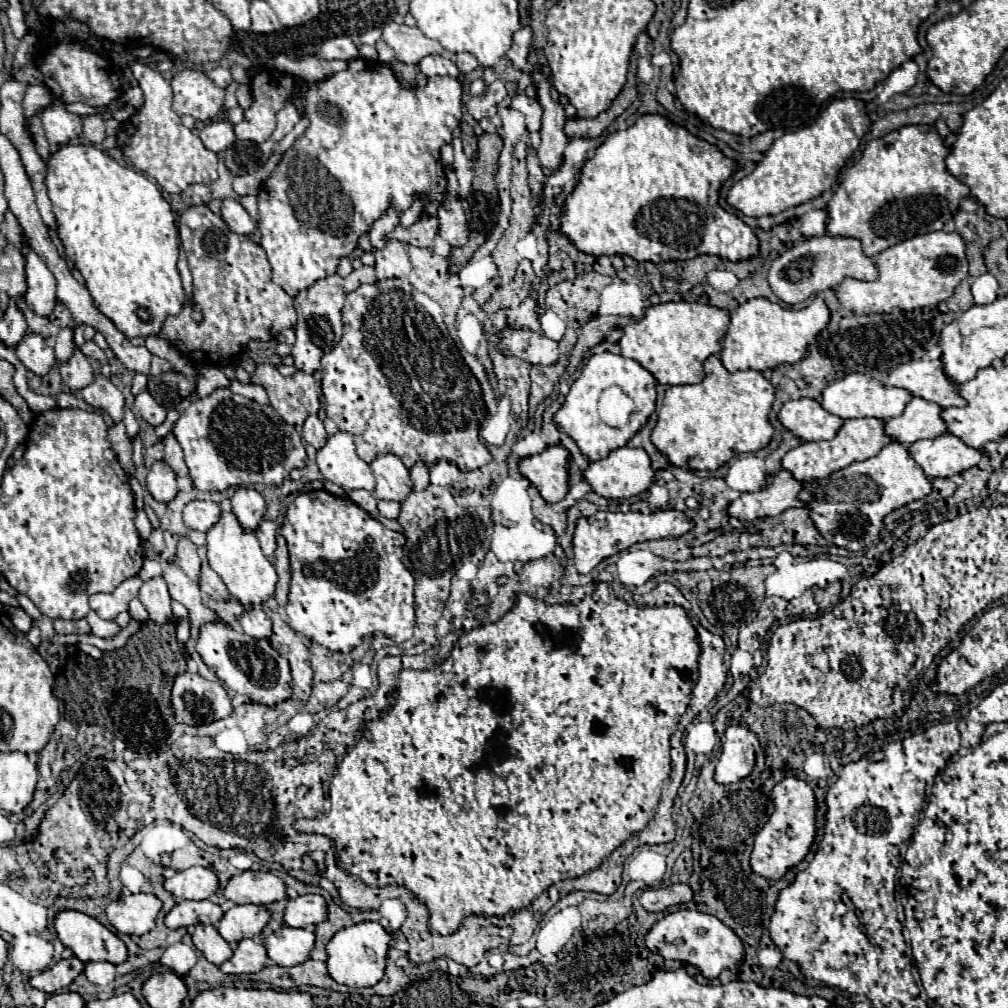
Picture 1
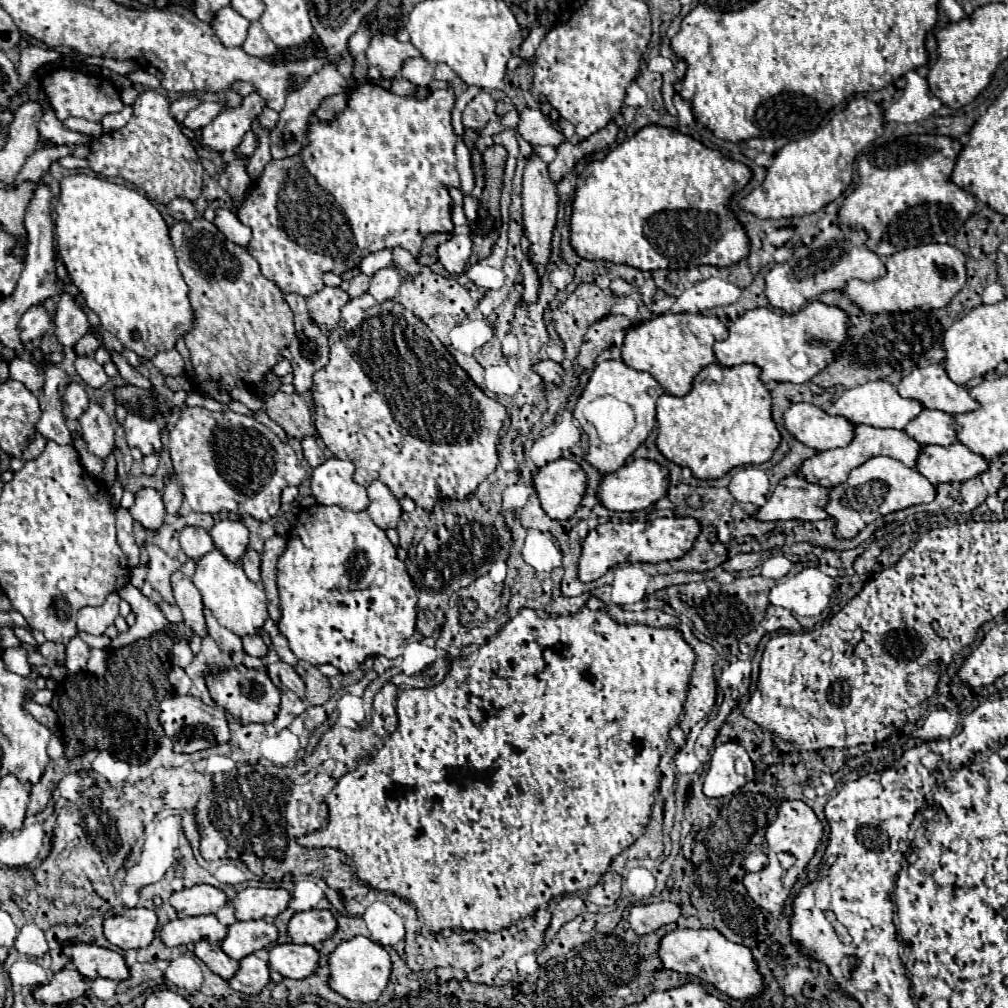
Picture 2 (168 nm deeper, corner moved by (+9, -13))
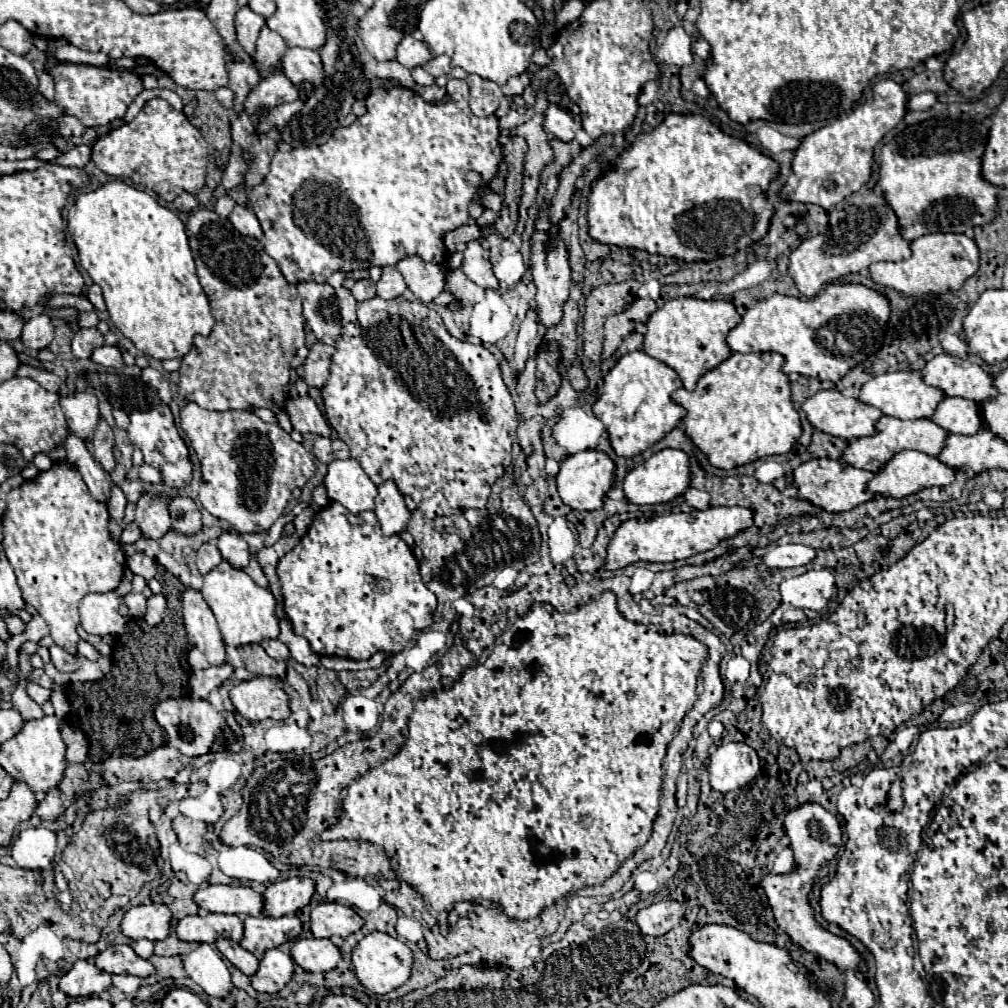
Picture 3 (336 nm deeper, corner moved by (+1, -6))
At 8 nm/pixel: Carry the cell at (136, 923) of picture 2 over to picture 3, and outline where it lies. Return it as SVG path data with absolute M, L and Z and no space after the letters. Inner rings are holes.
M149 903L129 909L123 917L121 931L131 939L159 941L169 935L169 925L171 925L171 911L167 909L167 905Z

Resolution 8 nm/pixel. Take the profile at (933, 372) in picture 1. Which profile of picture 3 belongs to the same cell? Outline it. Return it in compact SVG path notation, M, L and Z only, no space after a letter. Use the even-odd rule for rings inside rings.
M947 353L933 357L925 365L923 381L943 389L947 397L965 397L977 403L999 395L993 385L993 375L969 359L959 359Z

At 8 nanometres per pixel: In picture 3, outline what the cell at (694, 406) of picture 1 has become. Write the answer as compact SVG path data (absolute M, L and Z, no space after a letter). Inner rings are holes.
M733 353L719 367L707 371L695 391L677 389L671 399L687 409L683 429L691 441L709 457L709 463L719 469L733 469L739 465L753 463L761 457L789 453L801 437L801 419L791 401L789 377L781 371L783 357L779 353Z

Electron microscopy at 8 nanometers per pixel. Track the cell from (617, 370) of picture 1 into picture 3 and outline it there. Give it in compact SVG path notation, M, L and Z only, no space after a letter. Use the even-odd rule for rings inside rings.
M633 351L633 353L623 355L623 359L603 379L603 395L593 405L593 413L597 419L601 419L605 423L611 445L617 455L621 455L625 459L641 455L643 451L647 451L651 445L655 445L659 439L663 439L663 435L667 435L671 429L675 429L681 423L681 419L685 417L687 411L681 405L671 401L671 393L675 389L679 389L681 385L683 383L679 379L679 375L669 365L647 355L645 351ZM629 381L639 381L647 389L647 397L643 399L643 403L639 405L639 409L635 411L635 415L631 419L627 419L623 413L619 415L619 411L617 411L617 403L621 403L621 399L619 399L621 391Z

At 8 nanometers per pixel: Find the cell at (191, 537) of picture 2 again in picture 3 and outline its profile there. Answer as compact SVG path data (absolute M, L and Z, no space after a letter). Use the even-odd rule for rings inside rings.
M203 543L197 551L197 569L201 575L207 575L207 571L213 571L221 563L221 553L215 545Z

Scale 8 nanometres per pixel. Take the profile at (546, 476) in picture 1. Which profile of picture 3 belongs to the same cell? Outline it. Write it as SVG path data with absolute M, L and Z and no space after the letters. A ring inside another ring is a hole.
M589 449L589 451L569 455L561 463L561 469L557 473L557 491L565 505L579 511L593 511L603 507L605 495L613 487L613 481L615 481L615 461L603 451Z

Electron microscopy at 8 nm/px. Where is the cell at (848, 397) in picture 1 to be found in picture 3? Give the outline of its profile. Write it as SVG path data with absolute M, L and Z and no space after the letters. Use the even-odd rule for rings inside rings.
M895 371L895 373L877 375L871 381L867 381L861 387L859 399L881 409L885 415L891 415L897 419L921 419L921 417L931 417L939 401L945 399L945 395L937 387L925 385L921 371Z

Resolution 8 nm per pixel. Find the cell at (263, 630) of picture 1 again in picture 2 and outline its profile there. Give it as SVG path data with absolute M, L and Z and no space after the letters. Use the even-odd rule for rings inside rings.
M247 634L247 636L243 636L241 638L241 642L243 642L243 650L249 654L249 656L265 656L267 654L267 646L265 646L265 642L261 640L261 636L259 634Z

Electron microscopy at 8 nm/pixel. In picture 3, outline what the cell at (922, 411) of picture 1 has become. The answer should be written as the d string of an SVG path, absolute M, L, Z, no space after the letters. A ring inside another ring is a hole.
M945 397L931 419L949 433L959 435L975 435L983 427L979 405L963 397Z

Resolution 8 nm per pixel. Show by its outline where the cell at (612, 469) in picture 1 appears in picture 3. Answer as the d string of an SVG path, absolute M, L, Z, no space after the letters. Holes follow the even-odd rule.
M663 449L649 457L645 463L635 465L623 483L623 491L627 499L635 505L659 505L673 501L675 497L683 495L689 489L691 471L689 471L689 455L679 449Z

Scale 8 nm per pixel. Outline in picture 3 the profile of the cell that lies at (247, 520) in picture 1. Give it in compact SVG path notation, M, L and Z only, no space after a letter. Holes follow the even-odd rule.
M223 531L221 537L217 539L217 547L221 551L221 557L231 563L231 567L235 569L245 569L249 563L249 547L243 541L243 537L235 531Z

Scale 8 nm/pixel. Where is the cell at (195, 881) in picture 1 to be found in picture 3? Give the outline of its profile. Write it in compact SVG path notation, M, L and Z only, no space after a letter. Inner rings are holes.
M207 885L195 893L195 901L201 909L209 913L229 913L229 915L263 915L263 895L255 893L251 887L231 887L231 885Z

